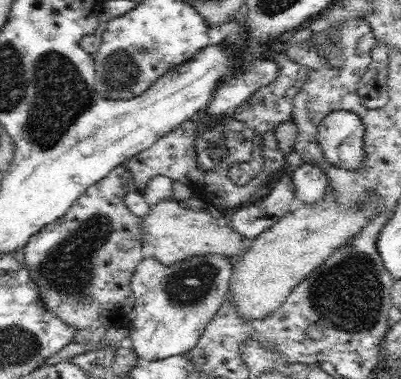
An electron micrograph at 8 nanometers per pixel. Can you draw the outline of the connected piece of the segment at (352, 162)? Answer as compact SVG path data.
M332 111L318 126L316 140L322 146L324 157L336 167L360 169L364 167L364 133L365 126L360 117L352 111Z

